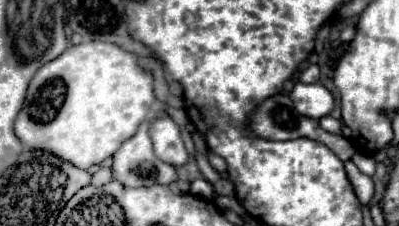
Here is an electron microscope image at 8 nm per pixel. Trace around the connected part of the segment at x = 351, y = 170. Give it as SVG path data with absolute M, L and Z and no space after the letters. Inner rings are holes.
M345 161L345 171L347 171L347 177L355 189L355 195L357 199L361 201L361 205L369 205L369 201L373 199L373 181L369 175L361 173L353 161Z

